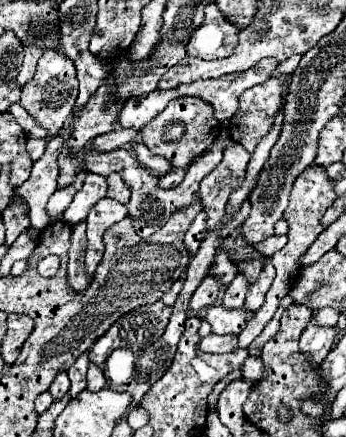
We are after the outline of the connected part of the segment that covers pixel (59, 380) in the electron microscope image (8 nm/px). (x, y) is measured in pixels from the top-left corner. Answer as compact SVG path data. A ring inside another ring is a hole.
M59 373L59 375L55 377L55 381L51 383L49 391L51 391L53 399L59 399L59 397L63 397L63 395L69 391L69 379L67 379L67 375L65 375L65 373Z

